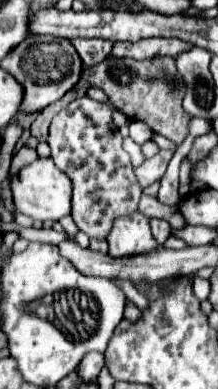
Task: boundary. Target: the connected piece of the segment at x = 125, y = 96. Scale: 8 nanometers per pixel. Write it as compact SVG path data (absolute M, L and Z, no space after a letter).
M107 57L101 65L93 65L89 69L83 69L79 83L69 93L65 93L59 101L55 101L53 105L47 105L37 115L37 119L31 125L31 135L37 137L37 141L45 141L51 119L65 105L69 105L69 101L83 97L89 87L103 89L105 95L109 97L109 101L117 109L121 109L123 113L129 113L131 119L145 121L155 133L171 139L175 145L181 145L185 141L185 137L189 135L189 121L193 117L181 105L183 95L185 95L185 81L179 75L173 57L155 57L155 59L145 59L145 61L137 61L137 59L129 59L129 57L123 57L123 59Z

